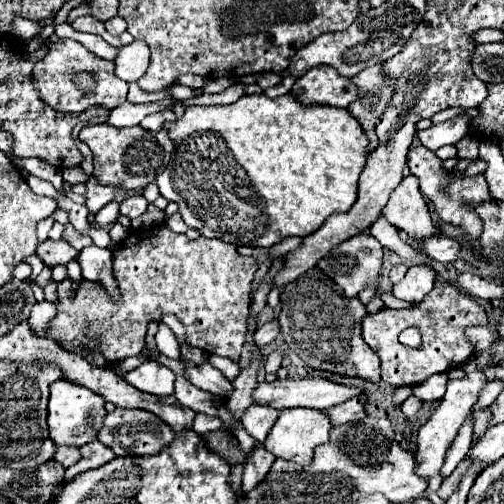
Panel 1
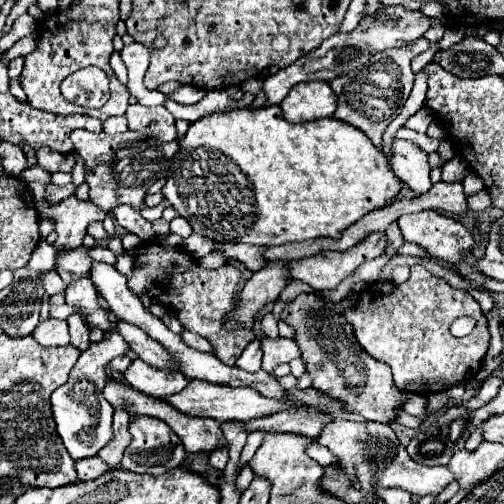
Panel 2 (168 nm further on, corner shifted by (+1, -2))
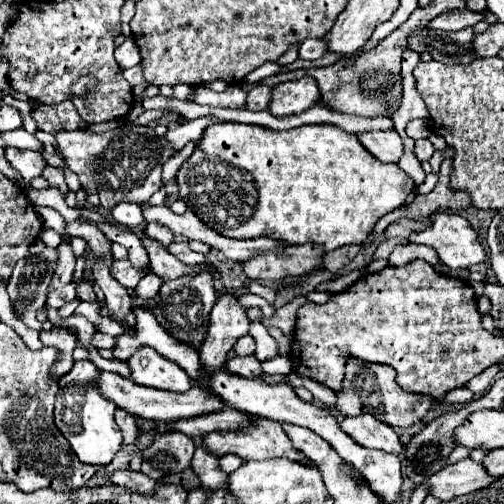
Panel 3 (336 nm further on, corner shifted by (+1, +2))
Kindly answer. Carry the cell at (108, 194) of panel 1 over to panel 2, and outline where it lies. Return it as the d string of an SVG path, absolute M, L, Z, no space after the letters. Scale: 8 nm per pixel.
M75 195L67 197L59 205L39 205L41 219L55 221L57 239L53 243L55 251L71 251L79 249L83 237L87 235L87 227L93 221L103 221L105 213L91 201L79 201Z

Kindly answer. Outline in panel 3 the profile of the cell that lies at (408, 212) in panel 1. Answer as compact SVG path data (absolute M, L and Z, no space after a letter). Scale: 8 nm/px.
M433 213L431 225L419 233L411 233L409 241L433 247L441 263L451 269L467 269L469 265L485 261L485 251L475 229L461 215Z

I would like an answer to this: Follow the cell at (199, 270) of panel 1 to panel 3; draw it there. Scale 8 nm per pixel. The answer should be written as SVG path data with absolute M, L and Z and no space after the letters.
M243 335L243 337L239 337L239 341L235 343L235 347L233 347L233 351L237 353L237 355L251 355L253 351L255 351L255 339L251 337L251 335Z

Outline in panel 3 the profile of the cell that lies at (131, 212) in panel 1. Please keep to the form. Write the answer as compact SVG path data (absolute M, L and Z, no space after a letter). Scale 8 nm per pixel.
M131 203L115 205L111 215L113 215L115 223L119 223L123 227L129 227L129 229L135 229L135 227L139 227L143 223L143 215L139 213L139 207L131 205Z

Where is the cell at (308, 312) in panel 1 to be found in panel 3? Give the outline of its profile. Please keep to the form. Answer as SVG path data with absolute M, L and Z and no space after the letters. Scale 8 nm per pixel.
M347 357L345 361L345 379L343 379L343 389L335 391L337 395L337 411L343 415L363 415L371 413L379 421L391 425L391 427L411 427L423 415L433 407L431 399L427 395L419 393L405 393L399 389L395 381L395 369L389 365L379 365L379 363L367 363L367 361L357 361L355 357Z

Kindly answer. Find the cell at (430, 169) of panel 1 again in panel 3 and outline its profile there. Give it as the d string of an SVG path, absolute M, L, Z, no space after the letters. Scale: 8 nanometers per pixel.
M367 131L359 133L357 137L361 145L381 163L399 163L403 155L403 143L397 131Z

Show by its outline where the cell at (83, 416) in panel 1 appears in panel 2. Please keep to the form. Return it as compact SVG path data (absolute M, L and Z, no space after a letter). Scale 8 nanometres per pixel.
M115 331L111 339L103 339L99 343L91 343L87 351L81 353L75 367L69 373L69 379L65 385L53 391L51 405L53 405L53 419L57 423L57 433L61 441L65 443L69 455L73 459L87 459L95 457L111 439L111 419L113 419L113 405L103 397L103 385L107 383L105 365L129 351L129 345L123 341L123 337Z

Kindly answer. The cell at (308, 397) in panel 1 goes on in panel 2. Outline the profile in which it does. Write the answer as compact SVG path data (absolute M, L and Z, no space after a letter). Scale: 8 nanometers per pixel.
M191 381L181 393L175 393L171 397L163 397L169 405L179 409L185 415L191 417L211 417L219 423L223 421L249 421L257 417L265 417L283 409L295 409L289 401L277 401L259 395L255 389L249 387L227 387L227 385L211 385L207 381Z

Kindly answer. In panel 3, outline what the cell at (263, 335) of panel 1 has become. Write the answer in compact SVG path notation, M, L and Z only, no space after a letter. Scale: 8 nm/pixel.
M247 355L247 357L233 357L227 361L227 369L243 375L243 377L259 377L263 373L261 369L261 361L255 355Z

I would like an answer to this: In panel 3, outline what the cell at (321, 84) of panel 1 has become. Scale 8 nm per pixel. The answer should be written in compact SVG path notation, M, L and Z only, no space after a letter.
M301 77L297 81L279 83L273 87L273 101L271 113L275 117L297 115L311 109L315 103L321 101L321 91L313 77Z

